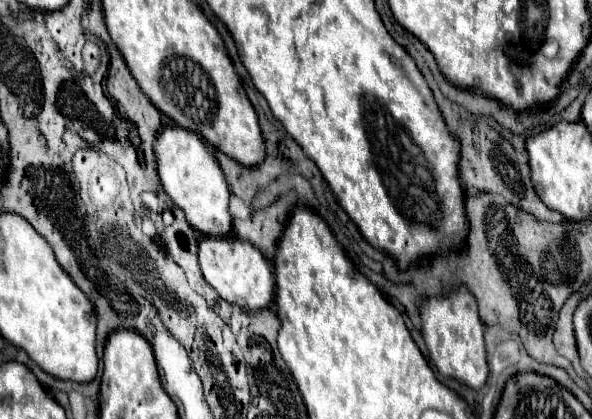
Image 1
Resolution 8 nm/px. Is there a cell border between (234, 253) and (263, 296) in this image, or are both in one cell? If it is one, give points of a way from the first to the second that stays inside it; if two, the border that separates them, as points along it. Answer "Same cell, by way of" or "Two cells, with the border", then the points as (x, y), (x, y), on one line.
Same cell, by way of (237, 254), (240, 269), (250, 282)

